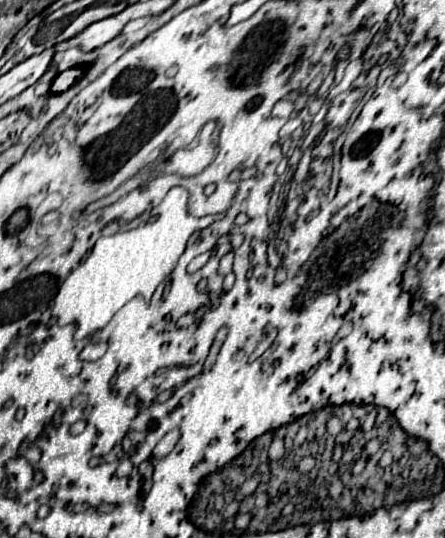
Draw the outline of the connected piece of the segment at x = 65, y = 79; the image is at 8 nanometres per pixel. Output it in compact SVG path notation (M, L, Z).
M76 66L76 68L70 68L70 70L66 70L66 72L60 72L60 74L52 80L50 92L52 92L52 94L60 94L60 92L68 90L76 80L82 78L82 74L84 74L84 68L82 68L82 66Z

